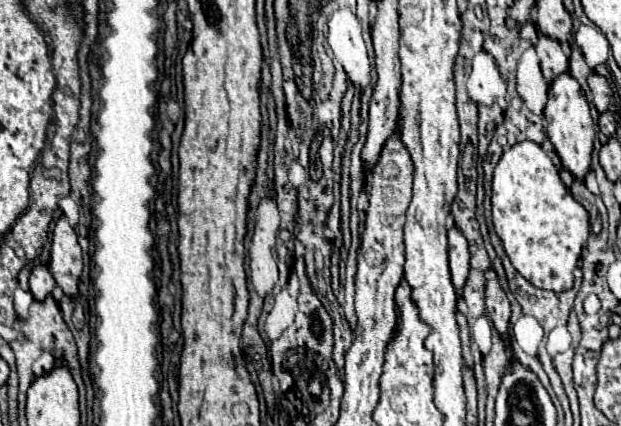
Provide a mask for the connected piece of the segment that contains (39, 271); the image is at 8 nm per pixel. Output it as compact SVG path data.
M36 265L30 273L30 293L36 301L44 301L54 291L54 279L48 265Z

